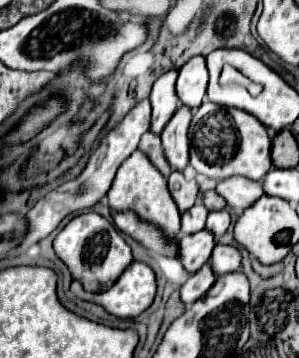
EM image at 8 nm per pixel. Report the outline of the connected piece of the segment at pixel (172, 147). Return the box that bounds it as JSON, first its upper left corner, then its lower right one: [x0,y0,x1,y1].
[159,105,191,171]

